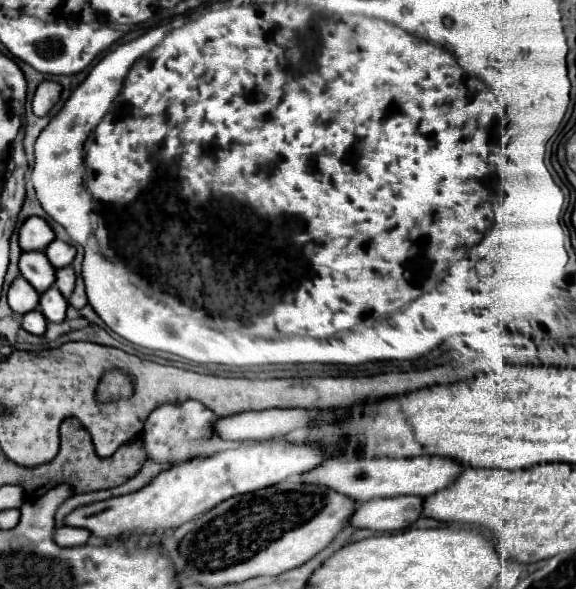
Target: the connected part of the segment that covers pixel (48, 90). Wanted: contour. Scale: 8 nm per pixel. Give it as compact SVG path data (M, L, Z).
M44 81L38 85L36 89L36 95L32 99L32 111L36 117L44 117L60 99L60 93L62 93L62 87L60 83L54 83L54 81Z

